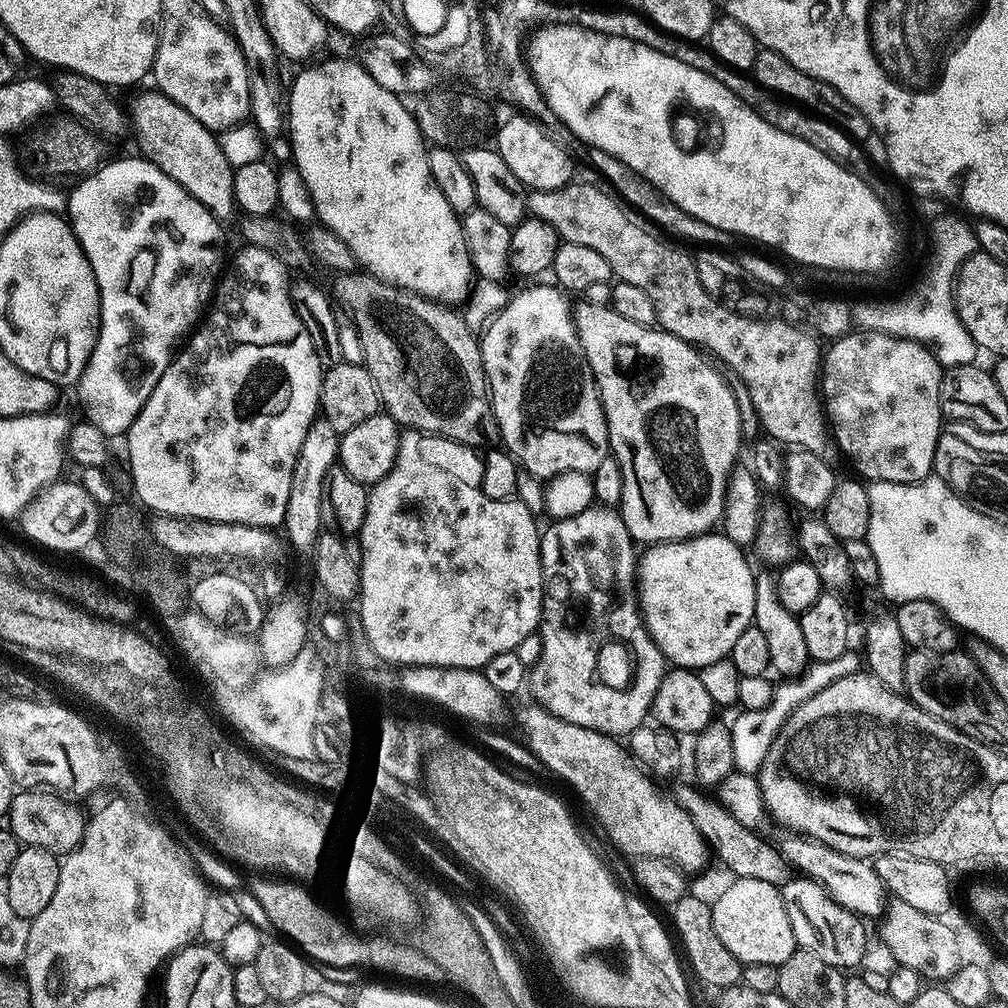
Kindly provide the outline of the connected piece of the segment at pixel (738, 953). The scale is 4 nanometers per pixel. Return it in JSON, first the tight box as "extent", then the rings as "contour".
{"extent":[711,878,798,966],"contour":[[[736,878],[730,890],[711,906],[714,934],[722,938],[722,946],[726,946],[726,950],[730,950],[730,954],[734,954],[734,958],[738,958],[741,965],[766,963],[779,966],[786,962],[786,958],[790,958],[790,954],[796,952],[798,945],[794,930],[790,930],[790,918],[786,918],[786,906],[777,885],[758,881],[756,878]]]}

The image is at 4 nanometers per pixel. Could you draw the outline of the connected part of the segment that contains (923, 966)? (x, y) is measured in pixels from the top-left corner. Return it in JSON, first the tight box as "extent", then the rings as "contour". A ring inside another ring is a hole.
{"extent":[878,899,961,982],"contour":[[[893,899],[891,903],[884,916],[884,929],[878,936],[894,954],[897,965],[914,970],[928,982],[947,981],[961,965],[957,939],[950,924],[939,916],[922,914],[922,910],[914,910],[914,906],[906,906],[901,900]]]}

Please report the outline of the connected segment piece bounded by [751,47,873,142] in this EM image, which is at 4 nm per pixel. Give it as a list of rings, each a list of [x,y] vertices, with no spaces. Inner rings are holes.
[[[761,47],[757,51],[751,75],[761,88],[769,88],[777,96],[787,98],[789,101],[811,110],[815,115],[822,116],[834,124],[839,124],[852,137],[853,141],[861,142],[860,140],[873,135],[870,122],[864,117],[862,110],[858,110],[850,102],[846,102],[846,98],[842,98],[842,94],[838,94],[838,90],[834,90],[834,86],[830,86],[818,78],[810,78],[810,74],[802,74],[802,70],[798,70],[798,66],[786,62],[786,58],[782,58],[782,54],[778,54],[774,50]]]

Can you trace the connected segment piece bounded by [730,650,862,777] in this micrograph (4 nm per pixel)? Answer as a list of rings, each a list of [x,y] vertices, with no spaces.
[[[849,650],[833,660],[809,663],[795,678],[785,679],[782,682],[785,684],[779,685],[777,683],[775,685],[772,700],[764,709],[741,711],[741,716],[736,721],[731,721],[730,724],[732,741],[734,742],[735,771],[755,777],[759,767],[762,766],[762,758],[765,757],[767,748],[771,745],[772,740],[779,733],[791,712],[804,700],[815,697],[816,692],[823,693],[838,677],[849,672],[855,672],[861,667],[861,657],[857,653],[856,657],[854,652]]]

